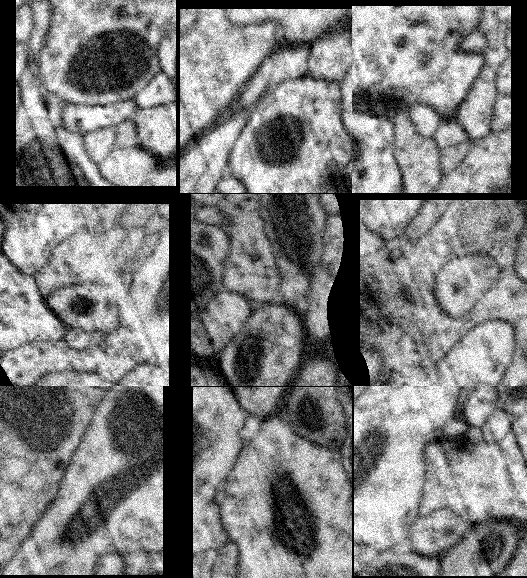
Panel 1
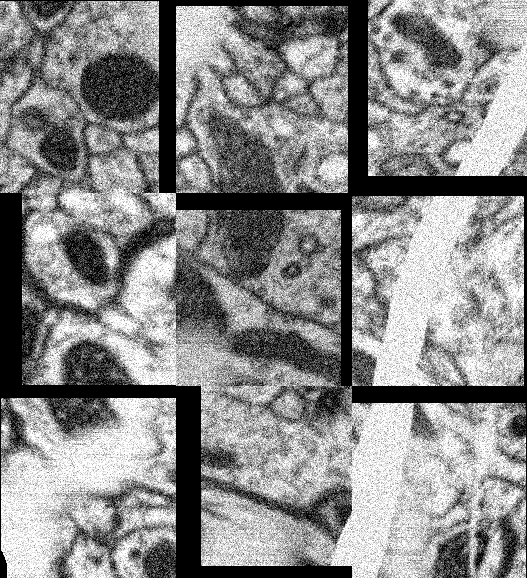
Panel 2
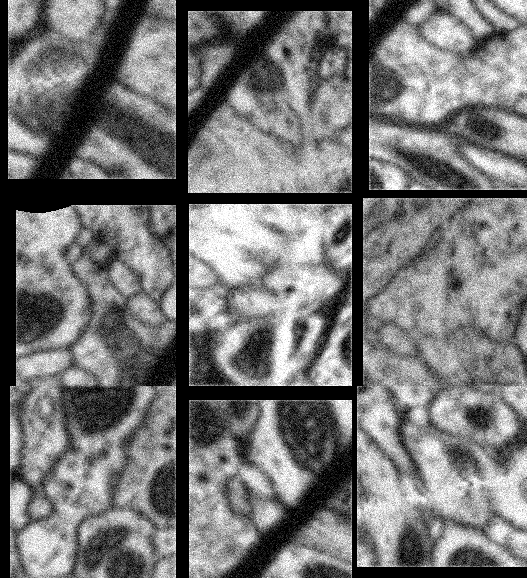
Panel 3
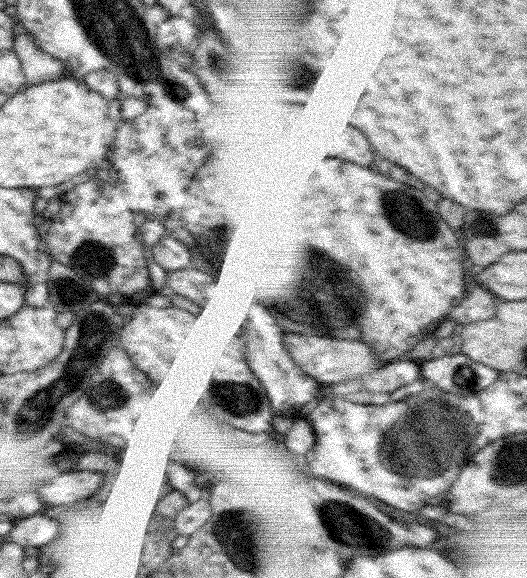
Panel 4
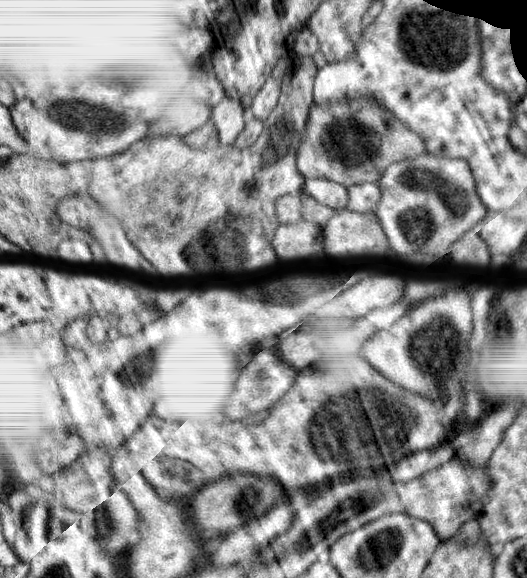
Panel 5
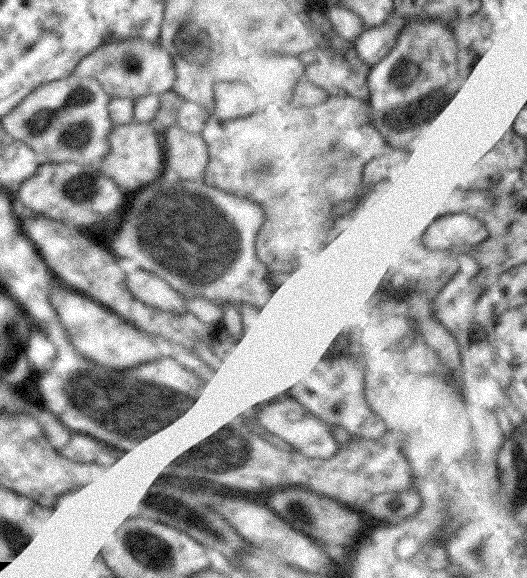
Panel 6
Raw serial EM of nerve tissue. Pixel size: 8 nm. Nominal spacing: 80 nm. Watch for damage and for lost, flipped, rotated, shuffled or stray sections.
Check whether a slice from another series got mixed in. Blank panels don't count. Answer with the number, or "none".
4

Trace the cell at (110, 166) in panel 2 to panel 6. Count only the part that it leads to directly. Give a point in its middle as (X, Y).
(133, 156)

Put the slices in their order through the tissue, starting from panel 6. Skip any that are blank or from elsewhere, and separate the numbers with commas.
6, 5, 3, 2, 1

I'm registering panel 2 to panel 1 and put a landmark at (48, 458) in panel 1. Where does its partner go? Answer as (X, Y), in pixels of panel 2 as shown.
(258, 279)

